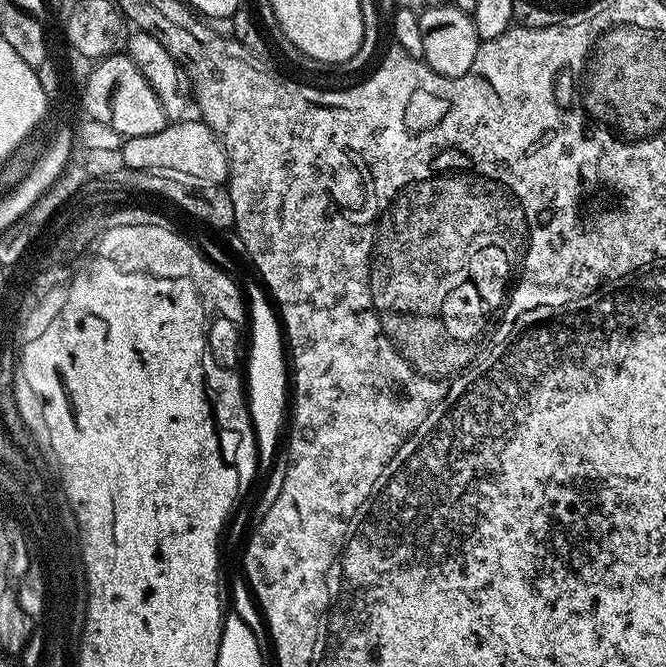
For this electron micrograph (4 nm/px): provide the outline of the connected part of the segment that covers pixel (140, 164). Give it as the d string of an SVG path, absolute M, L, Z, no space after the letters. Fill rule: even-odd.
M176 120L165 123L162 130L145 136L129 136L118 149L123 167L138 170L186 171L199 180L224 184L228 179L228 155L220 139L204 125L203 120Z

